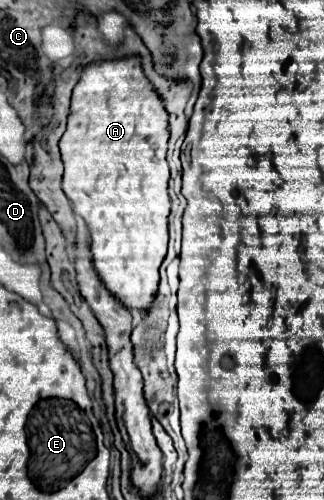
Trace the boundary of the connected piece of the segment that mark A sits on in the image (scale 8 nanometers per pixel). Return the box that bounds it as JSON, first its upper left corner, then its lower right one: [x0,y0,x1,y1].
[60,56,170,314]

